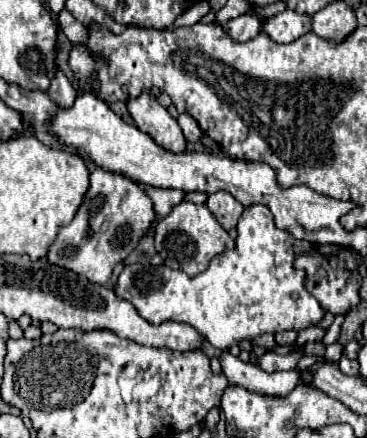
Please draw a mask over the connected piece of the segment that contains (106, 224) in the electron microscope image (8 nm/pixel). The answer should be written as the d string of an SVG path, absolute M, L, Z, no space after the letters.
M96 167L90 173L90 189L84 195L82 205L74 219L60 227L54 243L48 247L46 259L52 265L84 275L90 283L104 285L110 281L112 267L118 261L124 261L144 237L152 217L154 209L150 197L132 179Z

